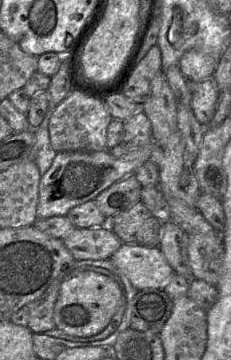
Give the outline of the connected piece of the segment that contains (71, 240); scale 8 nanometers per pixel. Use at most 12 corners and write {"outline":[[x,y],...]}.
{"outline":[[108,225],[62,241],[76,260],[110,259],[123,244]]}

